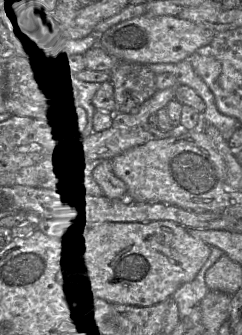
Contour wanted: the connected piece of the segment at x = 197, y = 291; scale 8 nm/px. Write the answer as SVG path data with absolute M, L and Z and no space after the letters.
M211 247L210 256L195 279L181 285L172 295L178 305L181 319L187 316L193 308L199 306L204 297L210 292L205 281L206 271L223 255L221 249Z

